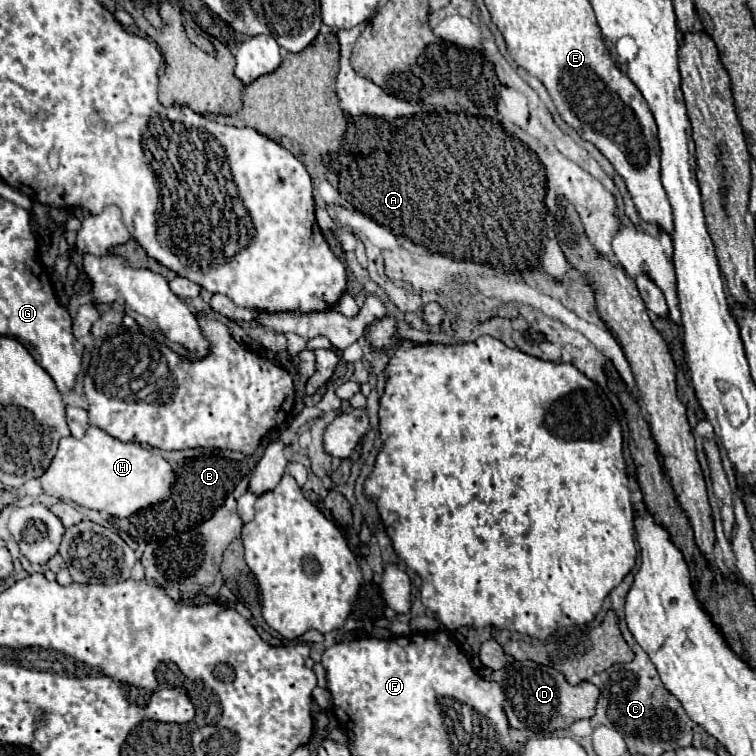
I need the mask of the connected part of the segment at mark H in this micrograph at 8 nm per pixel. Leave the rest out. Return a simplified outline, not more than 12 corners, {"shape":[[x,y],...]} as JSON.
{"shape":[[98,426],[60,438],[46,494],[128,518],[166,500],[172,466]]}

